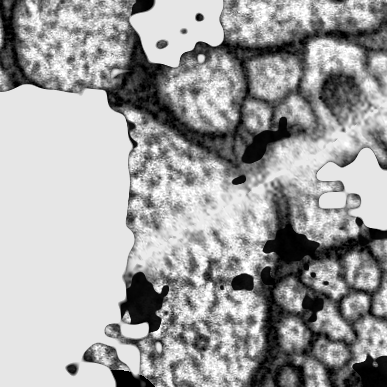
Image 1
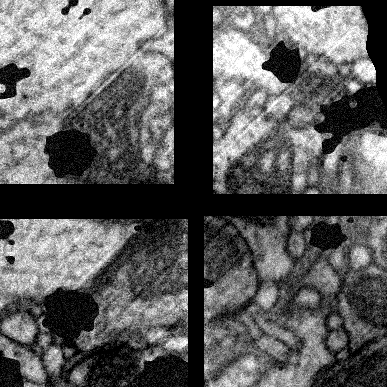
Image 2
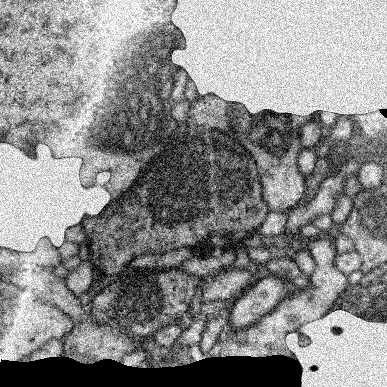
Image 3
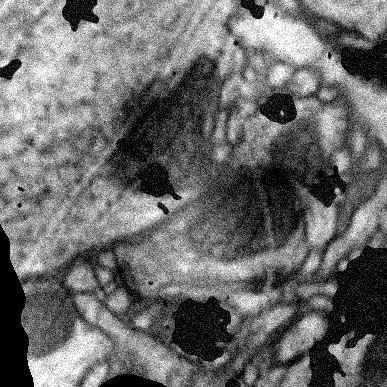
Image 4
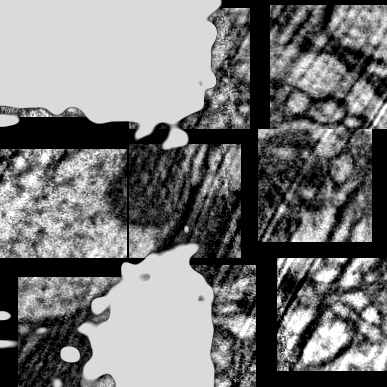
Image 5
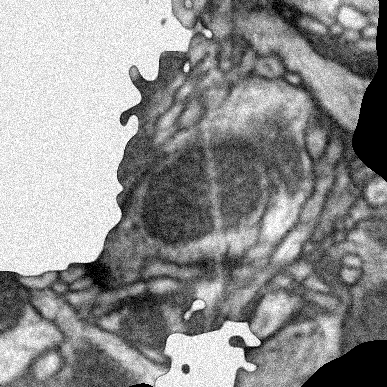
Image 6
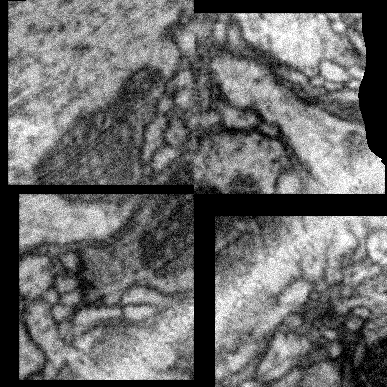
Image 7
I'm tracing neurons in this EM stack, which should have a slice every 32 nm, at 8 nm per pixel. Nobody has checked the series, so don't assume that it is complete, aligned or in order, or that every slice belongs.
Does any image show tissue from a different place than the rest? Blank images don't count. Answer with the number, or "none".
1

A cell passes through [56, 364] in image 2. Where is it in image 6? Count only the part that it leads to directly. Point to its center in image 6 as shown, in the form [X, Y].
[78, 298]

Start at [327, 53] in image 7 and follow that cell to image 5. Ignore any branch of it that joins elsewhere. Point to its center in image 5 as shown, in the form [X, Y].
[373, 21]

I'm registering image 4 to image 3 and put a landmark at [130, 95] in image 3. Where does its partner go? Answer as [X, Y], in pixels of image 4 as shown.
[175, 136]

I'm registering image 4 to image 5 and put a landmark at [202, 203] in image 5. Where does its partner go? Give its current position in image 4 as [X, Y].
[227, 177]

